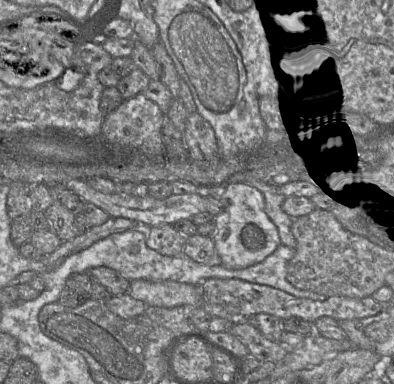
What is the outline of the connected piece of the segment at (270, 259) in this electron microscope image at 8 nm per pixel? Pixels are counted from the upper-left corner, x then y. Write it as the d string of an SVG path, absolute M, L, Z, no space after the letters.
M280 243L277 249L262 262L242 269L230 269L229 273L223 274L250 283L268 285L296 297L310 298L318 301L326 300L327 296L313 291L301 290L287 280L287 267L295 253L295 247Z

